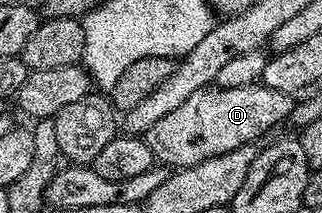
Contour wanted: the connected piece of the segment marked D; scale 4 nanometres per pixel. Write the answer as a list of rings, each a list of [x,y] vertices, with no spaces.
[[[251,83],[242,89],[222,89],[215,85],[203,87],[198,93],[190,93],[178,109],[166,113],[160,121],[154,121],[142,138],[152,150],[152,158],[157,164],[169,169],[179,169],[198,165],[198,161],[206,161],[206,157],[218,157],[218,153],[230,153],[247,143],[263,140],[267,131],[272,131],[280,122],[287,120],[292,114],[293,96],[278,93],[278,89],[270,89],[260,83]]]

